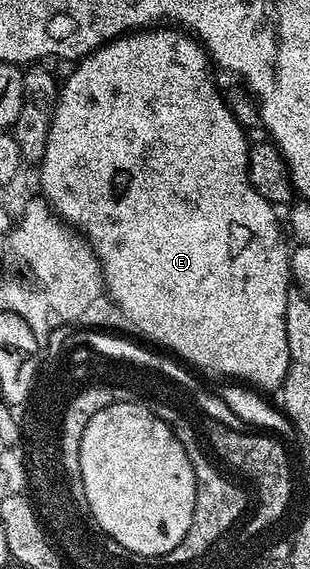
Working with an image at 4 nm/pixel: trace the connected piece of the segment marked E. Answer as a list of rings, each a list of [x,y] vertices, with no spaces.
[[[147,28],[123,34],[120,38],[104,43],[75,66],[78,67],[67,76],[66,82],[64,78],[61,83],[58,100],[50,115],[47,144],[40,160],[41,197],[67,227],[84,236],[88,245],[94,249],[94,255],[102,263],[105,293],[116,307],[117,313],[121,317],[123,314],[144,337],[151,338],[156,345],[163,346],[158,348],[177,356],[183,363],[191,367],[199,366],[210,374],[219,374],[222,380],[237,380],[259,392],[277,391],[288,372],[288,332],[284,332],[284,304],[292,289],[290,250],[282,239],[282,226],[274,211],[277,209],[268,200],[264,200],[264,196],[260,196],[256,188],[252,188],[248,168],[250,146],[246,131],[243,124],[234,119],[233,112],[226,107],[226,102],[214,83],[215,71],[212,69],[210,55],[197,38],[181,29]]]

